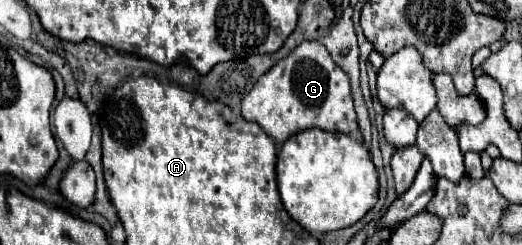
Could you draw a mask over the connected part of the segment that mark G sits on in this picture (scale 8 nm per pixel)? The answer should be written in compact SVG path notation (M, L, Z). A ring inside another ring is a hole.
M302 41L294 53L266 71L252 91L244 95L242 117L266 129L276 143L284 143L290 135L308 127L350 137L360 135L350 95L350 79L330 61L330 53L326 53L326 47L320 41Z

